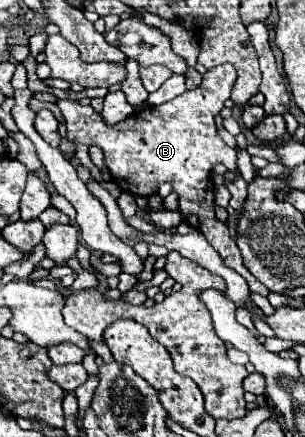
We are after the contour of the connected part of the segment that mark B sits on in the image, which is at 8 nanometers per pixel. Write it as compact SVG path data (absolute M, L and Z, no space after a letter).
M231 63L217 65L203 75L197 89L185 91L159 107L143 107L141 113L137 111L115 125L107 125L101 113L97 113L91 105L81 105L67 99L57 101L57 105L67 123L67 139L101 147L109 173L119 189L135 197L151 197L161 183L171 183L173 191L179 195L179 213L183 221L207 237L223 261L247 279L253 293L267 297L269 289L243 265L239 247L231 241L229 227L215 217L215 185L211 181L211 169L215 163L223 163L229 171L237 167L237 151L221 141L215 127L215 115L221 113L225 101L229 99L233 83L235 67L231 67Z

